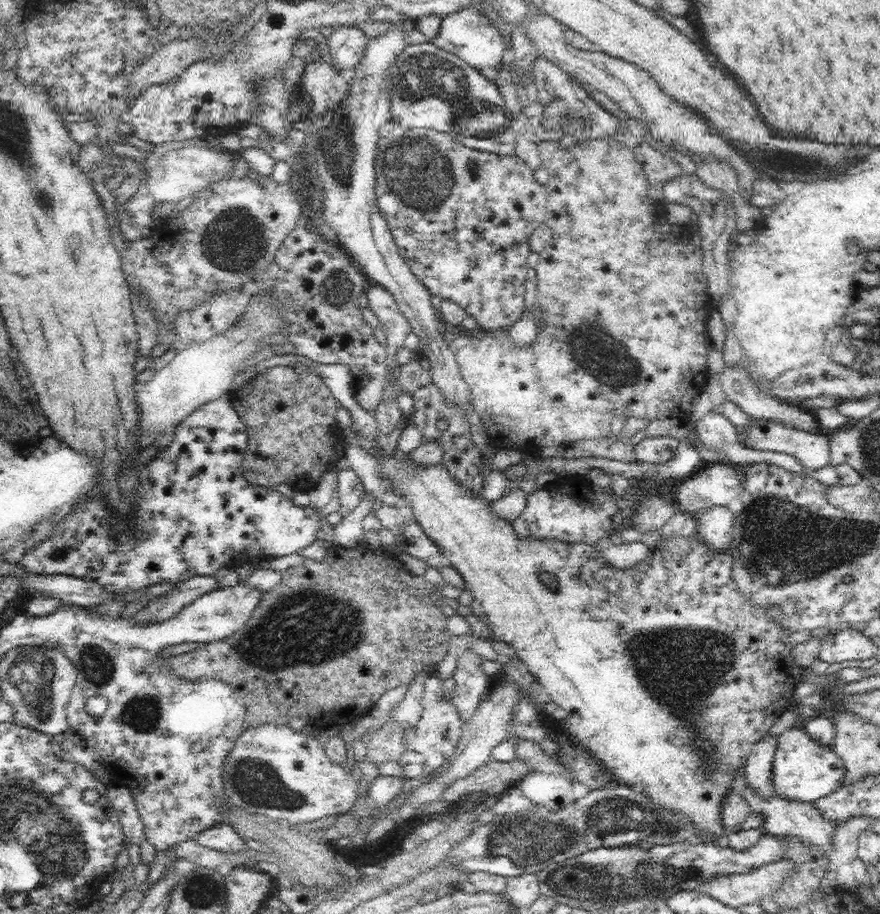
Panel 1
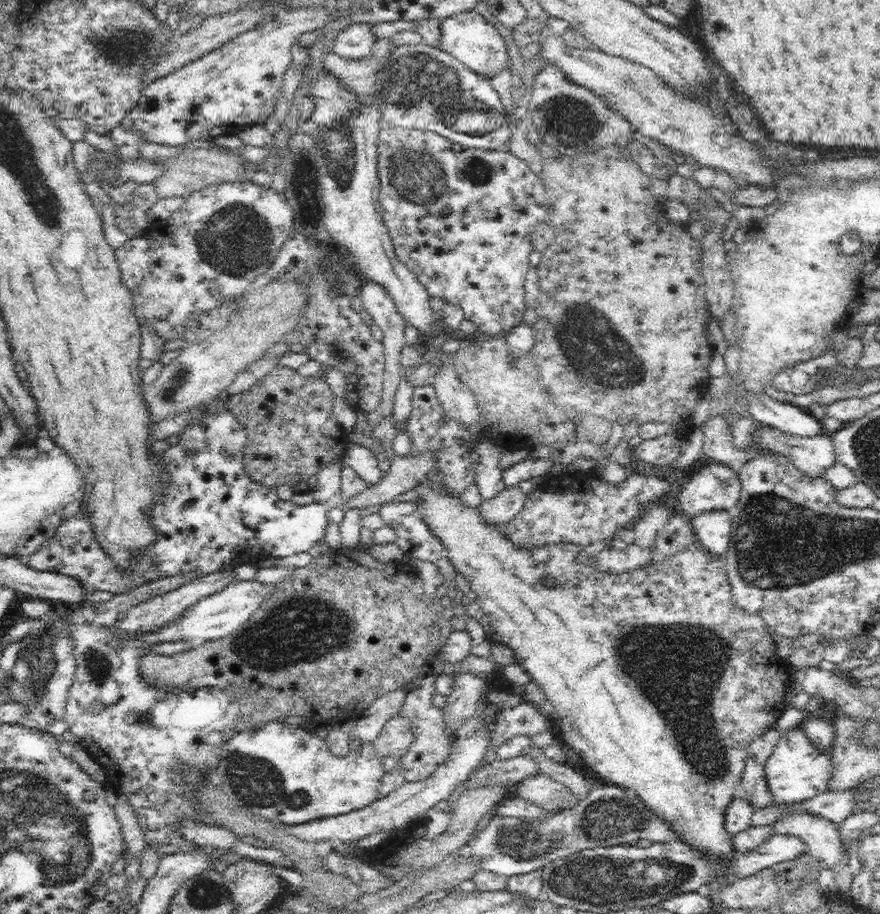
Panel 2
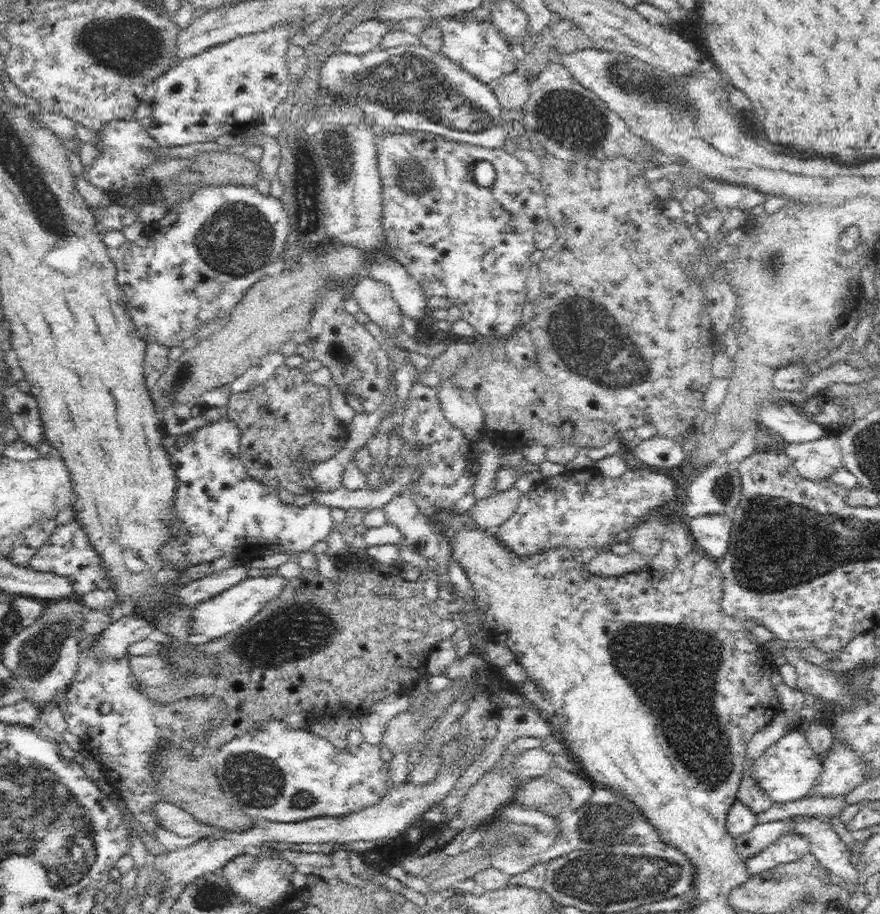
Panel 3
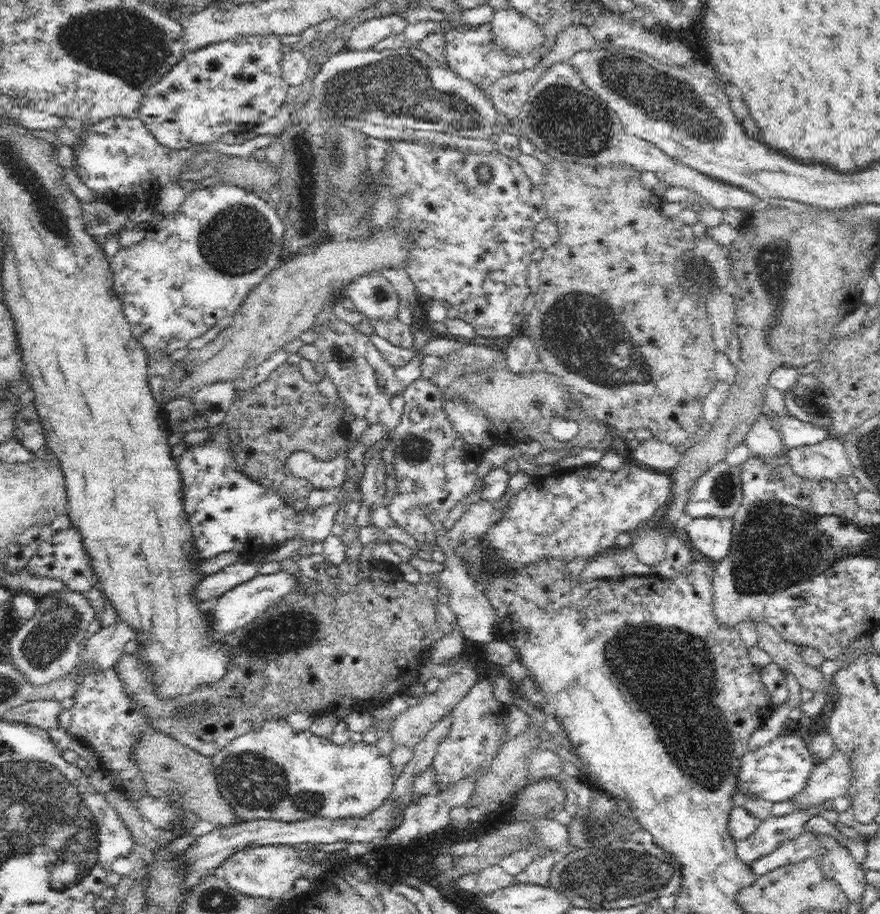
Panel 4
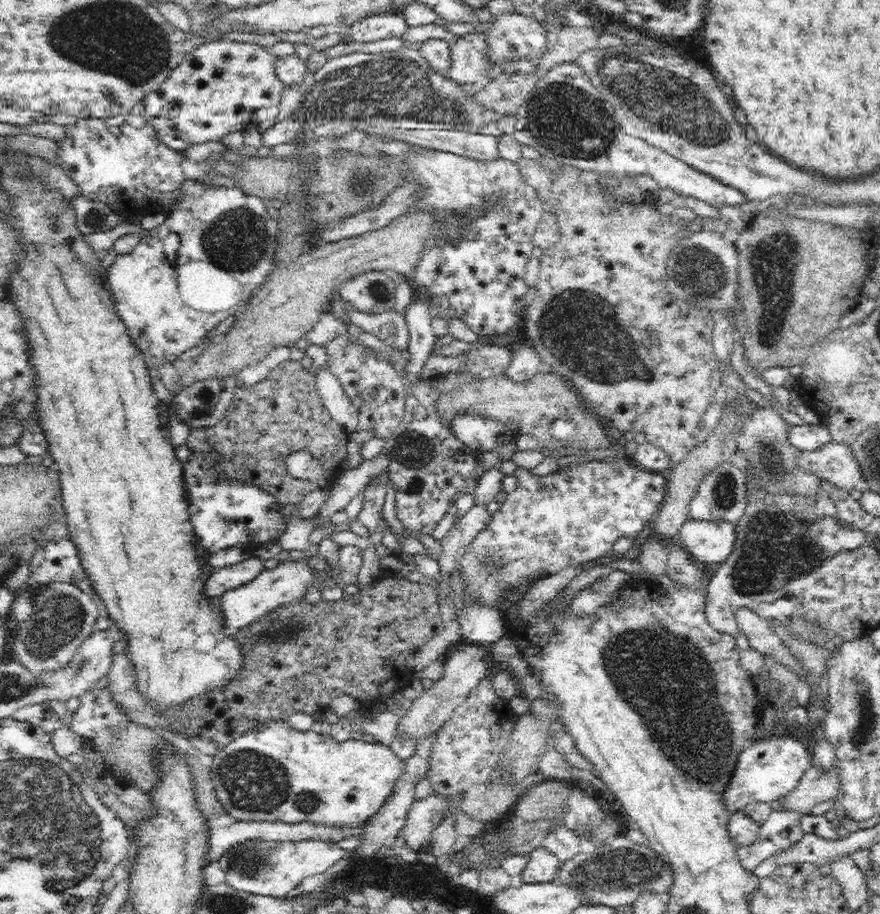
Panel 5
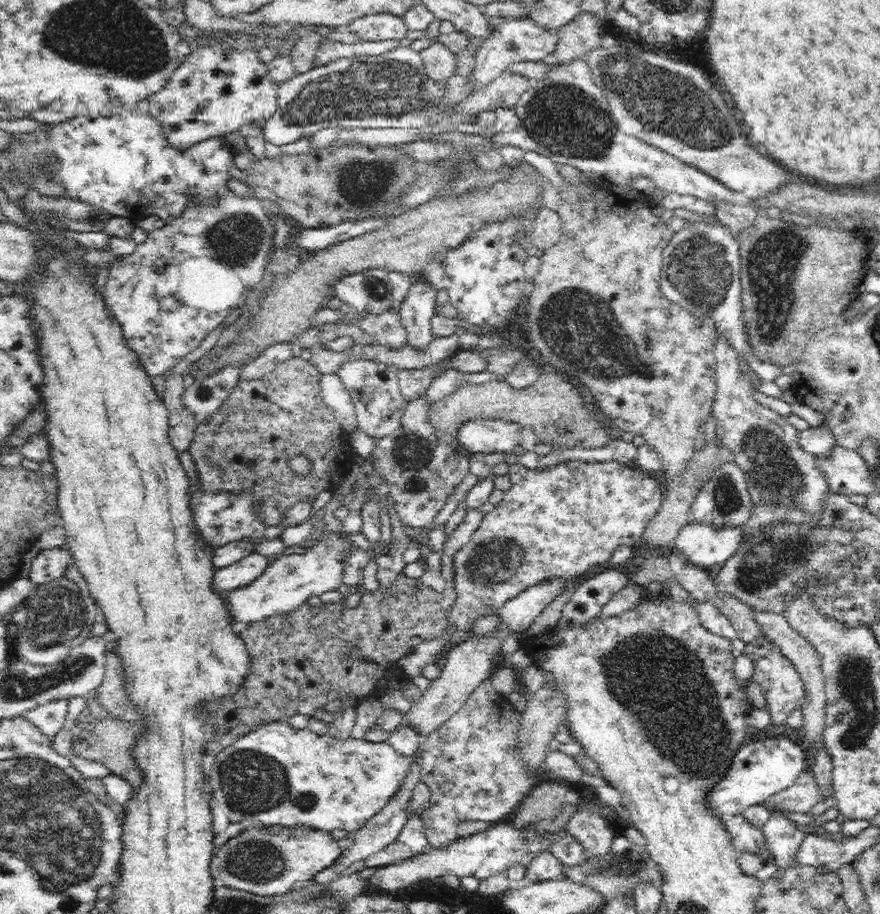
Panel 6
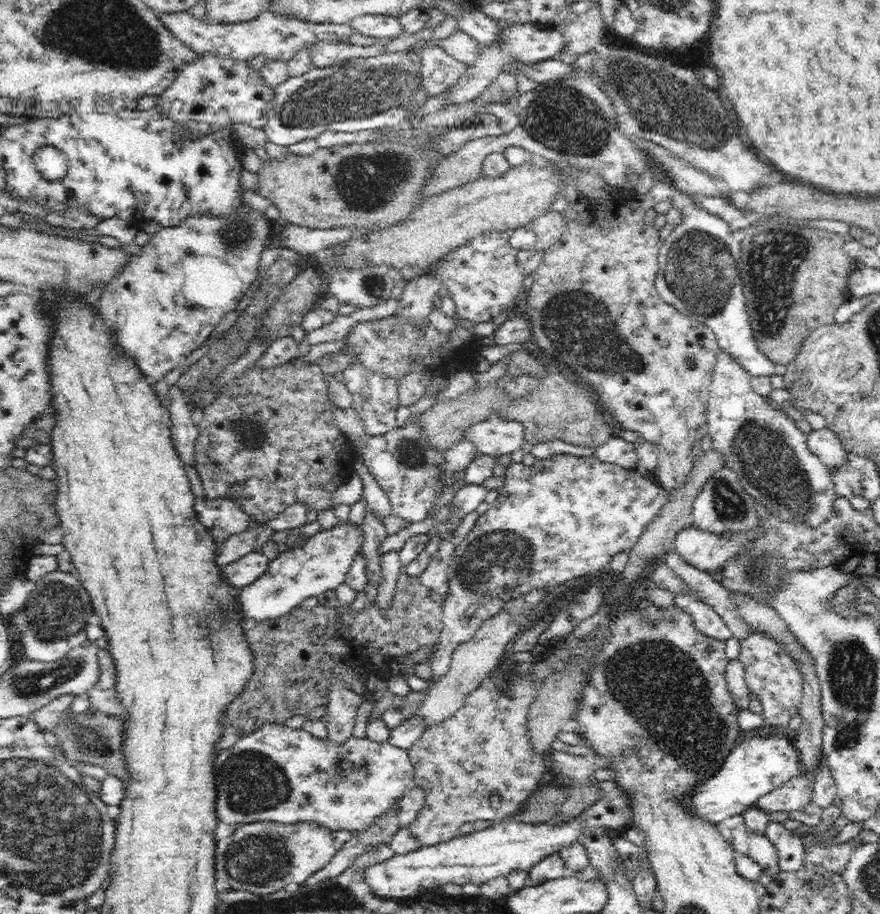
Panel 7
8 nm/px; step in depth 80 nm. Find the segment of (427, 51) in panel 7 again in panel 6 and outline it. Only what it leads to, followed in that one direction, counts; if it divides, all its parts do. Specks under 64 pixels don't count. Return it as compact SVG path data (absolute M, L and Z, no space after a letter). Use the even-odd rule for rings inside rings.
M434 39L420 52L425 69L432 79L447 80L453 74L456 61L448 45Z

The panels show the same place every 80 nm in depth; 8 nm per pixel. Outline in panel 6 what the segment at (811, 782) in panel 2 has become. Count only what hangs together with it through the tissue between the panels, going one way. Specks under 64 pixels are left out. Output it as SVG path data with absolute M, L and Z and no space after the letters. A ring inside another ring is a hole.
M766 738L750 740L736 754L732 770L724 778L724 782L712 792L712 804L716 813L724 821L742 814L749 805L772 801L776 794L788 790L796 784L800 774L810 767L810 757L803 744L796 744L790 738Z

